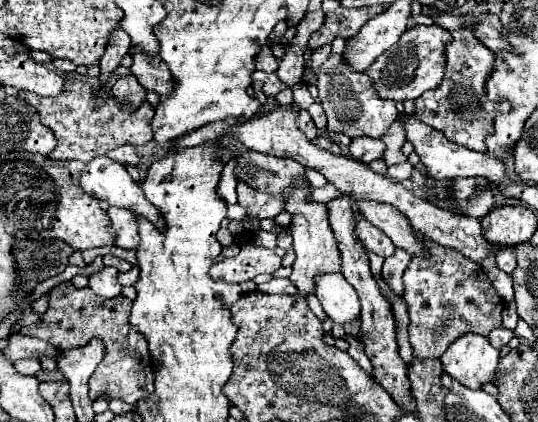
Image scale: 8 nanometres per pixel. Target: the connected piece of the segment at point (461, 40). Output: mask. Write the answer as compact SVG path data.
M462 26L458 30L452 30L450 36L452 40L444 44L444 54L446 54L444 80L438 88L424 92L424 96L420 96L414 102L416 108L414 116L424 124L430 124L434 130L442 132L454 144L462 144L474 152L488 152L484 140L494 132L492 130L494 118L498 114L510 112L508 100L500 100L500 102L488 100L486 80L494 68L494 54L484 44L480 44L472 26Z

